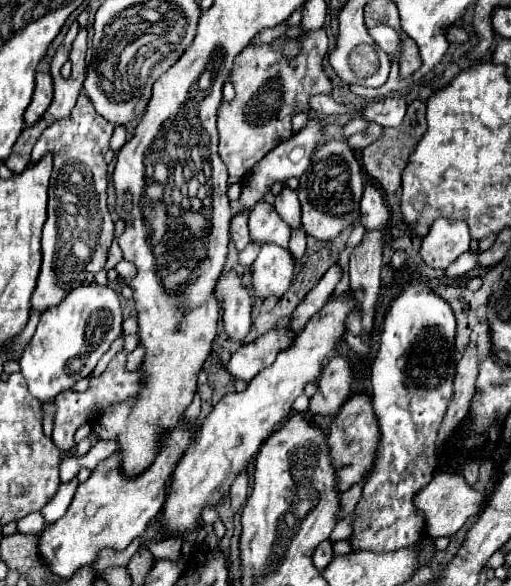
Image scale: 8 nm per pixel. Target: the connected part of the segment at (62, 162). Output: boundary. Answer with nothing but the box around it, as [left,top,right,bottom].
[31,93,115,311]

